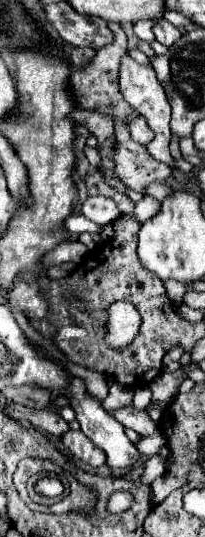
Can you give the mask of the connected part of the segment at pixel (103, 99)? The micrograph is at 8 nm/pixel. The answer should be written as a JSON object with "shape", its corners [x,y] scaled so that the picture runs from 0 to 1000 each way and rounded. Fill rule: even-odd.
{"shape":[[[527,41],[527,50],[556,63],[556,76],[546,76],[537,84],[478,91],[468,102],[459,102],[459,110],[449,110],[429,121],[410,121],[410,128],[351,132],[332,155],[341,155],[351,177],[380,184],[380,192],[390,192],[400,203],[488,207],[488,210],[546,218],[556,225],[566,225],[566,222],[595,222],[605,229],[644,229],[644,225],[663,225],[683,214],[673,214],[663,203],[644,203],[644,199],[595,184],[580,164],[585,110],[595,110],[595,102],[620,97],[620,67],[576,43]]]}

